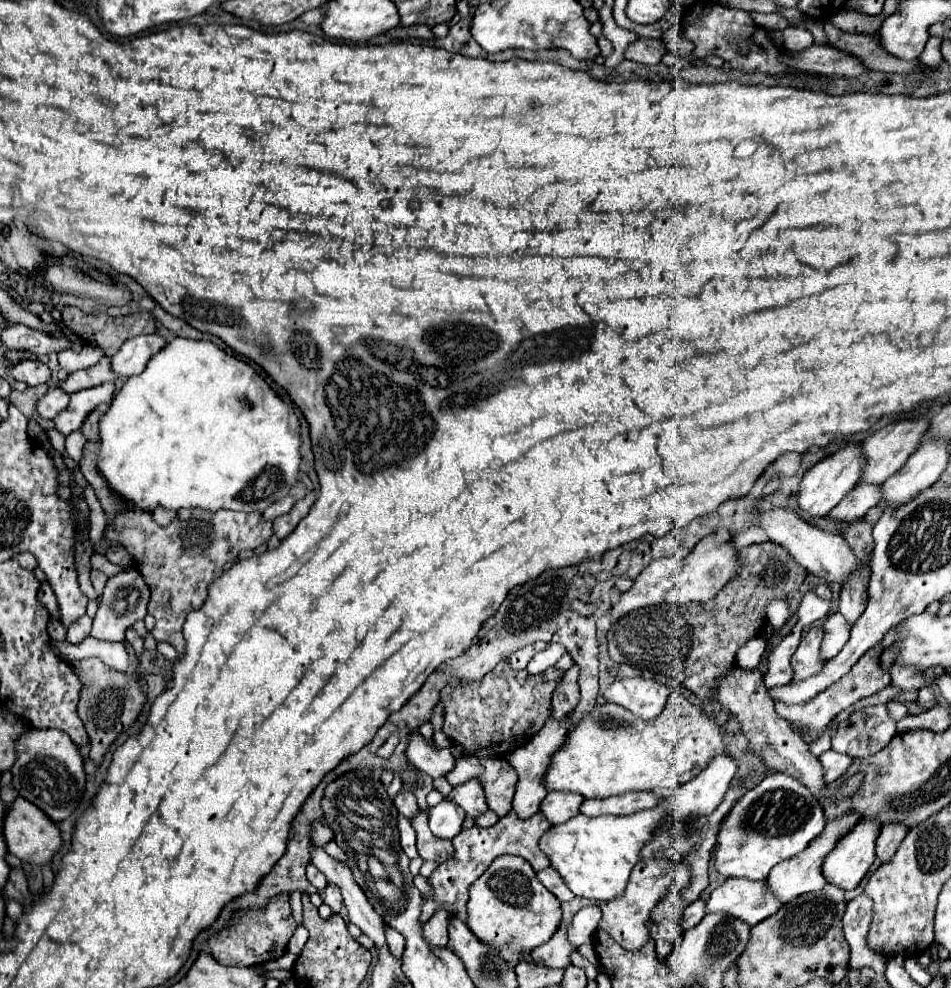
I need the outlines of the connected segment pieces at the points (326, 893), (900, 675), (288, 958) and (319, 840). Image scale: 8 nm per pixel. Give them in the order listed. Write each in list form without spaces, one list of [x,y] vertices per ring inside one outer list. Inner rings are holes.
[[[328,883],[328,887],[322,891],[322,901],[334,911],[338,913],[342,907],[342,895],[338,895],[338,887],[334,887],[332,883]]]
[[[900,665],[890,666],[892,683],[902,691],[899,700],[905,705],[908,701],[912,701],[911,699],[916,699],[914,697],[915,693],[917,693],[923,686],[932,683],[924,673],[916,673],[911,667],[912,666]]]
[[[284,953],[280,959],[270,961],[270,963],[266,965],[266,971],[270,971],[270,969],[292,969],[294,963],[296,963],[296,955],[292,955],[292,953]]]
[[[314,823],[314,831],[312,831],[312,841],[318,845],[318,847],[324,847],[326,843],[330,843],[334,839],[334,833],[328,825],[324,823]]]

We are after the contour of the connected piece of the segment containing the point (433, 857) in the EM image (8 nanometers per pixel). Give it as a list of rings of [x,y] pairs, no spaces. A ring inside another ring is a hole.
[[[420,811],[412,819],[412,827],[416,829],[416,849],[418,849],[418,855],[424,861],[446,863],[448,859],[452,859],[452,855],[454,855],[452,841],[434,839],[434,835],[430,835],[430,829],[428,829],[428,823],[426,823],[426,813],[424,811]]]

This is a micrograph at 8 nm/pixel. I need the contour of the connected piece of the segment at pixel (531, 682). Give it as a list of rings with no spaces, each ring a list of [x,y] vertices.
[[[508,661],[498,663],[494,671],[490,671],[482,681],[474,683],[462,683],[456,687],[444,687],[442,689],[442,703],[444,703],[444,733],[450,737],[452,743],[462,743],[466,747],[466,755],[470,757],[506,757],[506,753],[514,751],[516,747],[522,747],[528,743],[532,735],[536,735],[550,713],[550,699],[554,685],[558,685],[560,675],[564,671],[548,669],[542,675],[530,675],[528,671],[514,671],[508,667]]]

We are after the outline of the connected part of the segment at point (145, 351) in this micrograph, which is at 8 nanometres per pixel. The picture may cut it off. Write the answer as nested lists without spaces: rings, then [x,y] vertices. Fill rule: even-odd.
[[[138,335],[138,337],[132,337],[110,359],[110,367],[122,379],[138,375],[138,373],[144,371],[148,359],[156,351],[160,351],[160,347],[164,347],[164,345],[166,345],[166,339],[160,337],[160,335]]]

